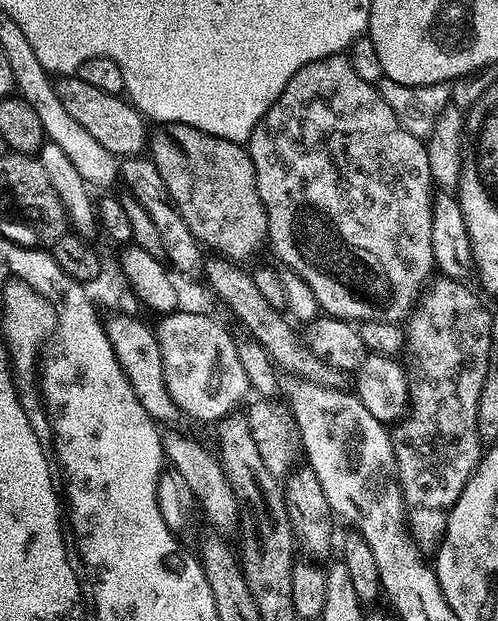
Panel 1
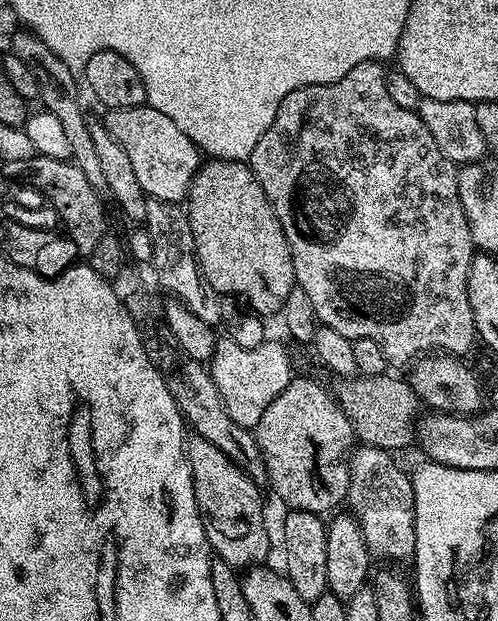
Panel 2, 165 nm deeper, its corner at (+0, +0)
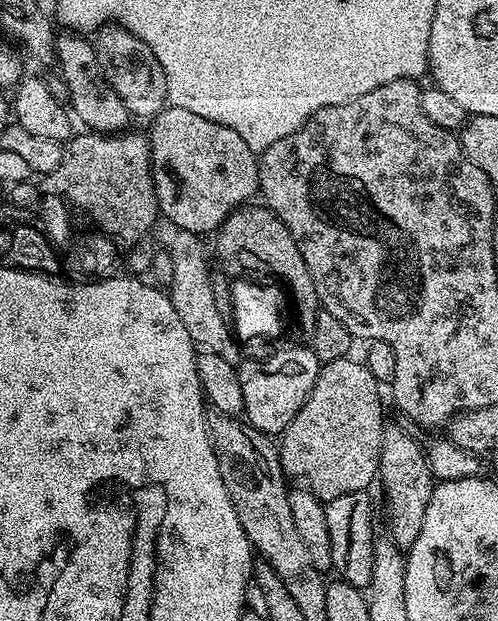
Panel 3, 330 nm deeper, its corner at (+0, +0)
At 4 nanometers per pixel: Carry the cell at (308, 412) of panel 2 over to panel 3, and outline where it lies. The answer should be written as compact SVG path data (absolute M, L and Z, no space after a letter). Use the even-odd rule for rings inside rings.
M343 356L329 364L321 363L314 390L310 390L302 410L298 410L278 444L285 477L325 502L342 498L342 494L371 489L372 480L374 484L380 471L382 434L386 427L384 404L380 401L382 385L370 374L367 364L352 359Z

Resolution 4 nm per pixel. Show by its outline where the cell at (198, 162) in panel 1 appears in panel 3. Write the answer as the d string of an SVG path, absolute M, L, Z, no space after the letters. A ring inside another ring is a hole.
M267 206L252 207L237 208L215 233L216 256L225 268L221 269L232 278L275 282L290 297L291 307L292 304L296 307L301 330L304 334L311 334L321 307L314 278L310 278L310 270L302 258L302 250L298 250L296 239L288 227Z

